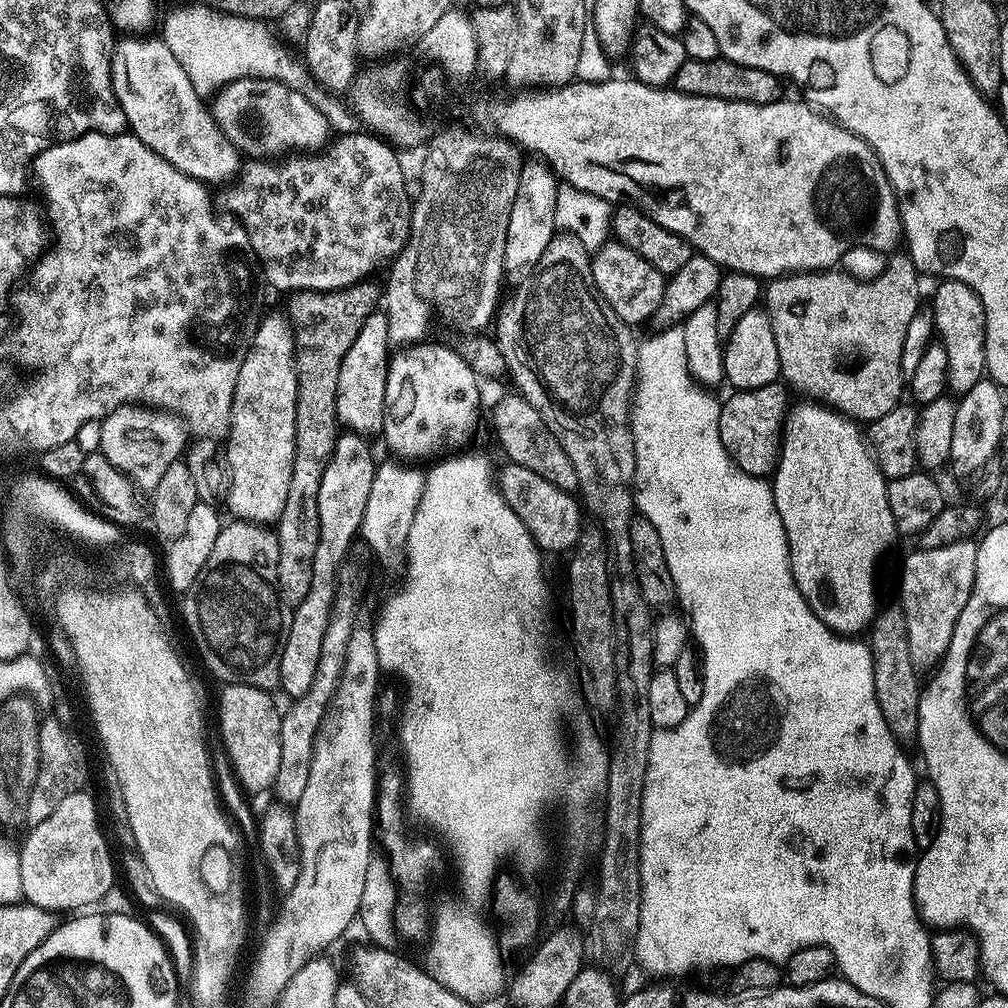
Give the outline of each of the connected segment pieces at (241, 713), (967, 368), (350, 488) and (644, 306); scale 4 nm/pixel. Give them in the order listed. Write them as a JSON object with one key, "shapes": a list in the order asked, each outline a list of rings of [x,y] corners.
{"shapes":[[[[229,684],[220,696],[220,736],[224,739],[224,748],[228,751],[227,763],[231,764],[237,781],[245,793],[264,792],[273,787],[281,761],[281,743],[279,742],[281,709],[276,709],[271,691]]],[[[941,279],[932,296],[930,307],[934,317],[934,332],[938,343],[946,350],[948,359],[948,386],[949,393],[962,394],[974,386],[974,382],[985,379],[986,350],[986,318],[984,307],[979,294],[960,280]]],[[[345,431],[336,437],[334,454],[326,466],[326,474],[322,474],[322,486],[318,486],[318,526],[324,524],[324,540],[357,539],[378,467],[377,461],[372,461],[368,444],[365,437],[355,432]]],[[[609,238],[597,252],[591,253],[592,277],[596,283],[595,289],[603,303],[623,324],[637,326],[649,321],[657,310],[664,294],[666,277],[642,254],[630,250],[630,246],[620,243],[615,238]]]]}

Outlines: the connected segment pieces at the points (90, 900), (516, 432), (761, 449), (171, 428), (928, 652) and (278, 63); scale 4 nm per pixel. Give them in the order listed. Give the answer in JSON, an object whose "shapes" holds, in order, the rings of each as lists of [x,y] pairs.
{"shapes":[[[[77,792],[62,798],[46,822],[31,825],[32,833],[25,838],[24,845],[18,851],[18,867],[27,903],[63,914],[71,908],[84,910],[87,904],[96,904],[99,900],[101,903],[114,888],[118,873],[108,865],[108,857],[112,852],[100,829],[96,801],[95,795],[81,796]]],[[[511,394],[498,401],[492,412],[492,424],[496,432],[499,444],[502,446],[506,457],[511,463],[525,466],[533,470],[548,482],[564,492],[575,491],[578,487],[577,475],[574,472],[573,463],[567,457],[565,450],[552,434],[541,415],[534,406],[520,394]]],[[[783,383],[745,388],[731,393],[733,396],[720,405],[720,437],[722,446],[742,471],[751,476],[767,477],[775,473],[780,458],[780,445],[784,430],[784,417],[790,411],[789,389]]],[[[136,402],[116,408],[99,421],[98,428],[100,428],[99,453],[104,455],[118,471],[123,472],[125,477],[131,481],[136,480],[137,486],[145,490],[158,486],[158,478],[162,478],[166,466],[181,459],[190,440],[190,432],[183,416],[161,410],[156,406],[141,406]]],[[[971,539],[959,540],[953,544],[942,546],[938,550],[920,548],[912,552],[904,560],[904,569],[900,572],[900,600],[899,607],[904,609],[906,634],[910,646],[910,662],[914,662],[917,670],[932,670],[944,659],[946,650],[950,646],[950,638],[954,638],[954,626],[966,610],[966,602],[970,602],[970,594],[976,577],[977,545]]],[[[184,4],[176,8],[164,20],[163,42],[170,48],[171,53],[178,58],[182,69],[186,70],[194,90],[203,98],[215,97],[220,89],[235,80],[244,80],[253,76],[256,80],[276,80],[297,90],[307,89],[310,83],[310,73],[303,63],[271,32],[269,25],[262,20],[246,16],[236,16],[234,13],[222,12],[215,6],[207,8],[204,4]]]]}

